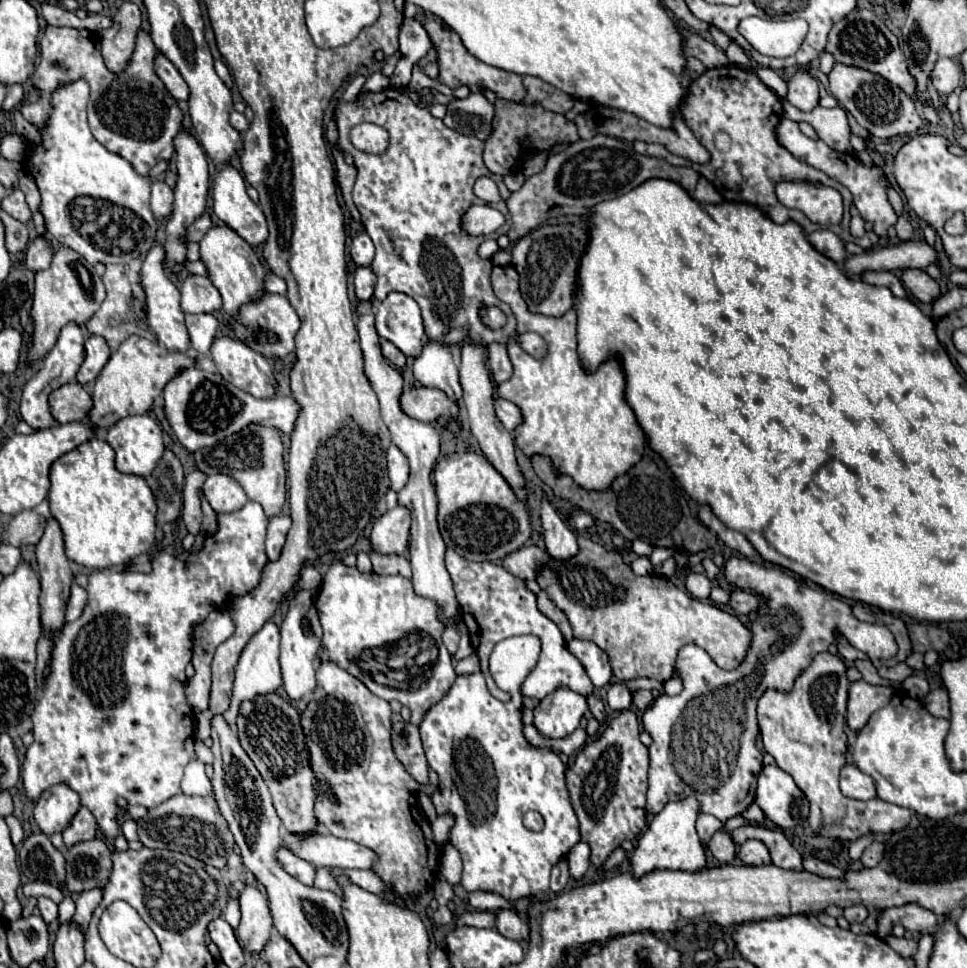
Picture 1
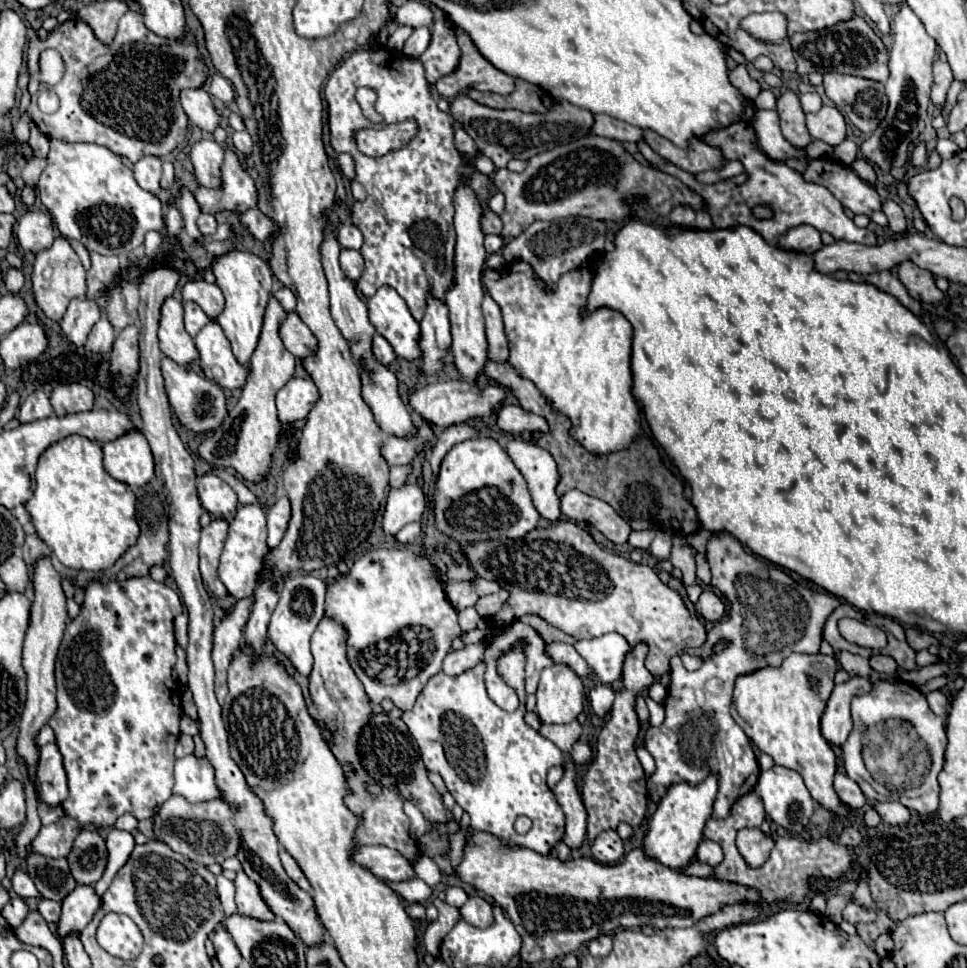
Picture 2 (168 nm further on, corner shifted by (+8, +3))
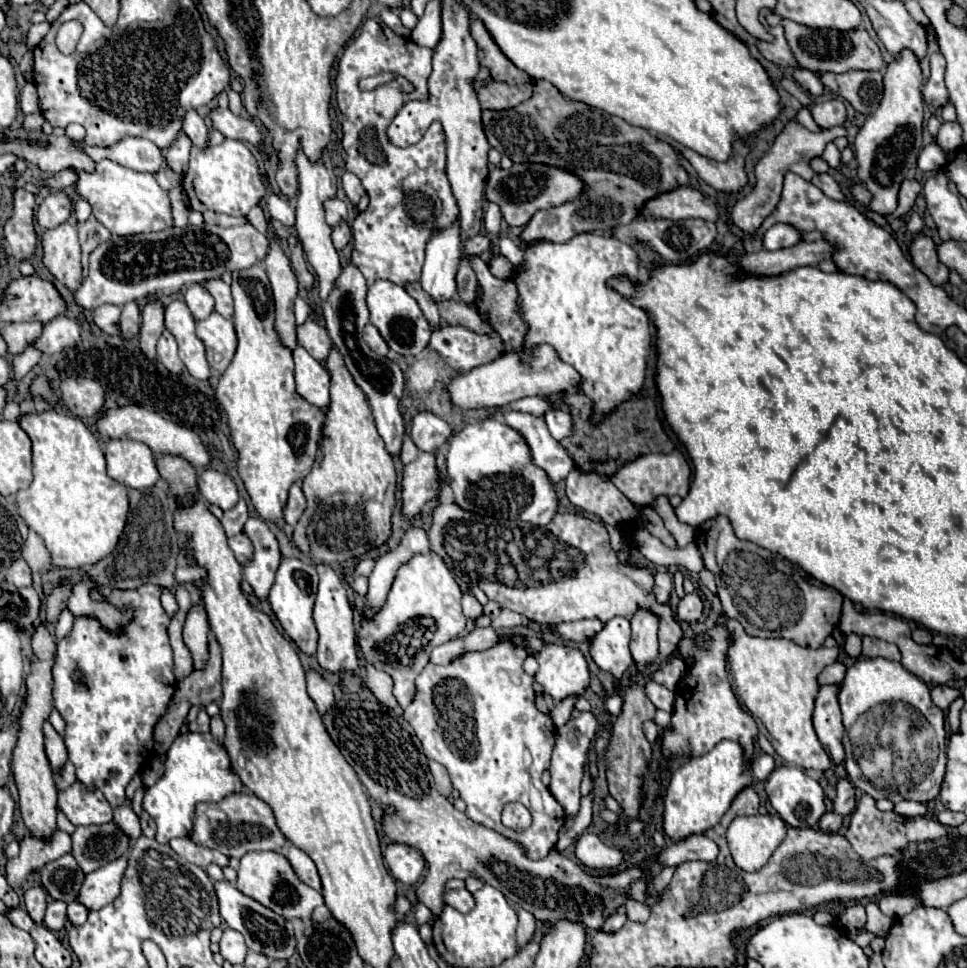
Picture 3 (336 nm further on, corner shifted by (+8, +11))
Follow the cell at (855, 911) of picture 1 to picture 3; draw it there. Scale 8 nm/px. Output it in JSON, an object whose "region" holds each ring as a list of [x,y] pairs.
{"region":[[[852,904],[840,914],[840,922],[844,928],[854,930],[854,928],[864,928],[866,924],[866,908],[862,904]]]}

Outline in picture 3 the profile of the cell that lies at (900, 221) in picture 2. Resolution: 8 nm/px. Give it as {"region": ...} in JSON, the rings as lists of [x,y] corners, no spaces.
{"region":[[[904,180],[902,186],[900,186],[900,192],[898,192],[898,208],[896,208],[892,214],[888,214],[886,220],[890,222],[890,220],[894,220],[894,218],[904,216],[904,214],[914,206],[914,200],[916,200],[920,188],[922,188],[922,186],[920,186],[916,180]]]}

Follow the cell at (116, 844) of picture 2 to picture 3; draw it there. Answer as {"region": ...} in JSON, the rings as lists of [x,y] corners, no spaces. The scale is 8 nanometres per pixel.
{"region":[[[124,802],[120,810],[114,810],[114,824],[122,830],[124,836],[128,836],[132,842],[142,834],[140,832],[140,822],[138,816],[132,812],[130,802]]]}

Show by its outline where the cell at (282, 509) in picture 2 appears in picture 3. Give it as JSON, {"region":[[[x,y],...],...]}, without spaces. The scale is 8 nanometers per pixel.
{"region":[[[294,484],[294,486],[290,488],[288,502],[286,502],[284,514],[282,514],[282,518],[284,518],[284,522],[286,522],[288,528],[294,528],[296,520],[298,520],[300,514],[304,512],[304,506],[306,506],[306,498],[304,498],[304,494],[302,494],[302,490],[300,490],[300,484]]]}

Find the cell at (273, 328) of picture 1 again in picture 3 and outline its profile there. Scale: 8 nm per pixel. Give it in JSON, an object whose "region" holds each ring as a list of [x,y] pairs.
{"region":[[[306,320],[304,324],[296,326],[296,334],[298,334],[298,344],[302,348],[306,348],[312,358],[316,358],[318,362],[324,362],[330,346],[332,346],[332,340],[330,340],[326,328],[314,320]]]}

